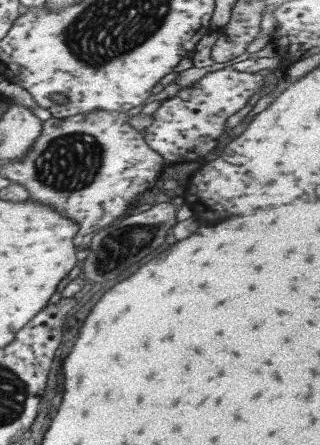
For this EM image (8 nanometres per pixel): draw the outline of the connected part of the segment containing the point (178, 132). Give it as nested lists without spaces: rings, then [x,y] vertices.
[[[217,66],[212,71],[203,76],[200,81],[192,86],[183,87],[175,96],[168,98],[162,102],[162,105],[152,114],[152,125],[146,128],[144,140],[147,141],[150,148],[168,161],[179,161],[184,159],[194,160],[198,156],[206,157],[218,145],[218,142],[225,137],[226,123],[228,117],[232,117],[234,113],[238,113],[240,109],[244,109],[250,101],[250,97],[254,93],[258,93],[265,84],[262,75],[258,72],[252,74],[248,72],[240,72],[232,67]]]

